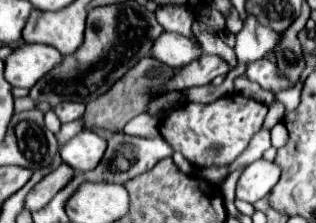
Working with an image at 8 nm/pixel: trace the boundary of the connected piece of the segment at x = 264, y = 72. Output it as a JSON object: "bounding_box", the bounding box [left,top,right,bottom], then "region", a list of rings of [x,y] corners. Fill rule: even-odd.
{"bounding_box":[244,58,290,92],"region":[[[260,58],[254,60],[250,64],[246,64],[246,72],[244,72],[250,80],[258,82],[262,88],[270,90],[270,92],[278,92],[278,90],[286,90],[290,88],[288,82],[284,82],[278,74],[276,74],[276,64],[268,58]]]}

